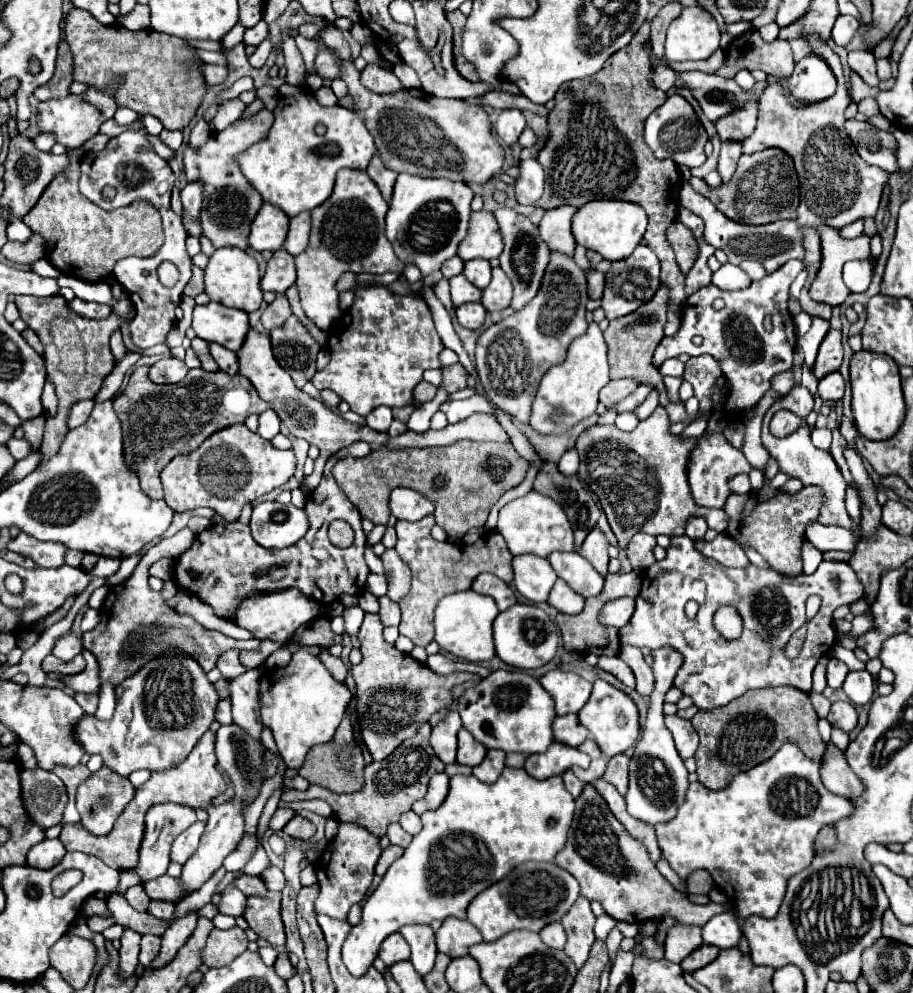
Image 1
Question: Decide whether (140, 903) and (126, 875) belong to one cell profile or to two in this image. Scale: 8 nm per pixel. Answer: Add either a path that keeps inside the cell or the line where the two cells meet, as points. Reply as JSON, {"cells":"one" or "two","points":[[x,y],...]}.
{"cells":"two","points":[[124,896],[125,892],[127,892],[129,888],[137,886],[137,884],[142,884]]}

